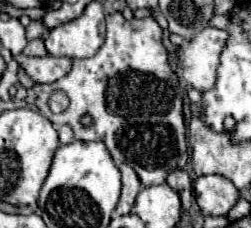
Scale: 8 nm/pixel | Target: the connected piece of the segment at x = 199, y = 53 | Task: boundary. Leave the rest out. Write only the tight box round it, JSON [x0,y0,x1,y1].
[182,27,226,91]

